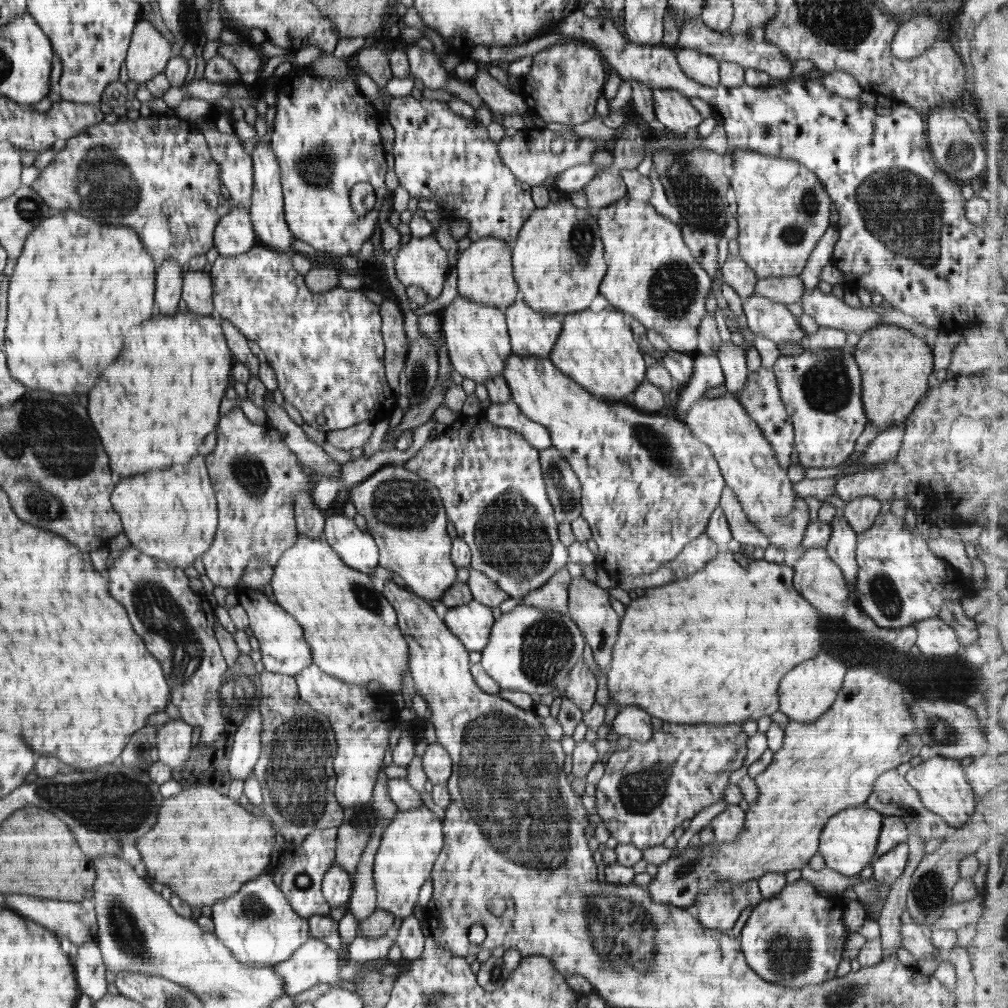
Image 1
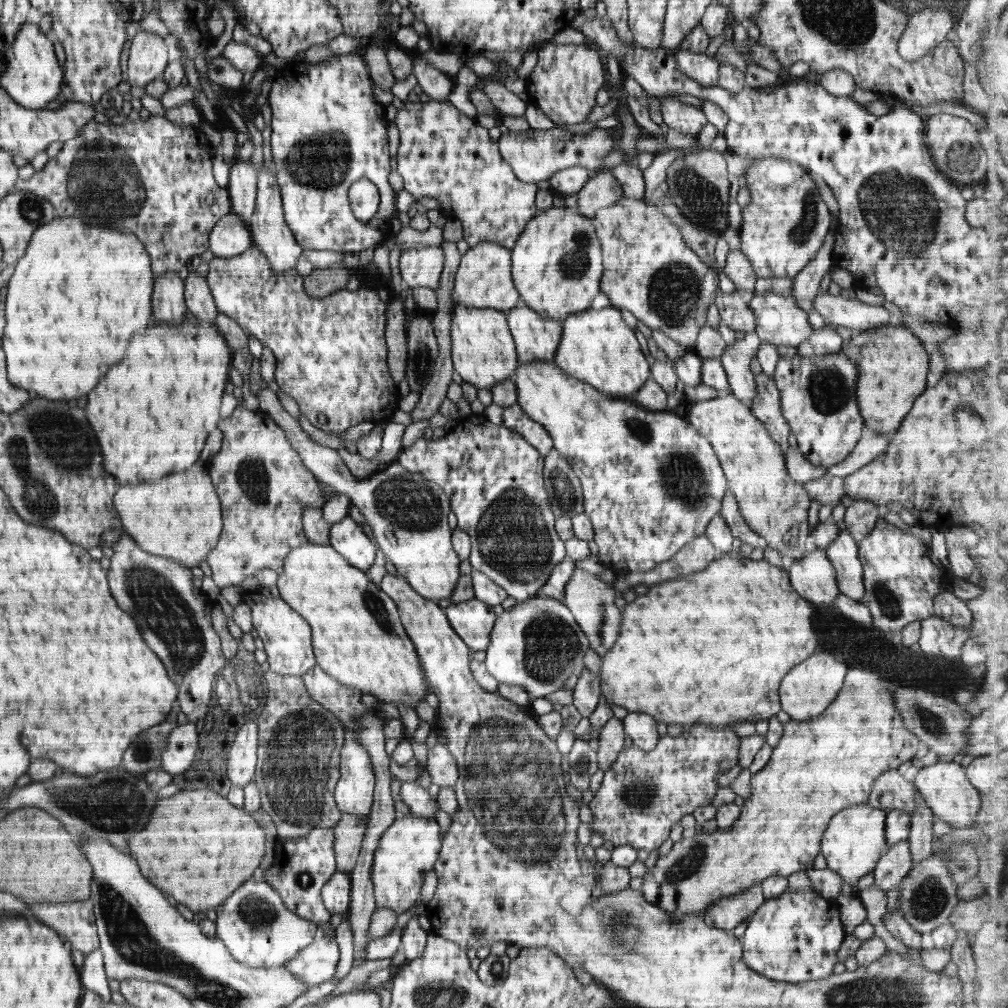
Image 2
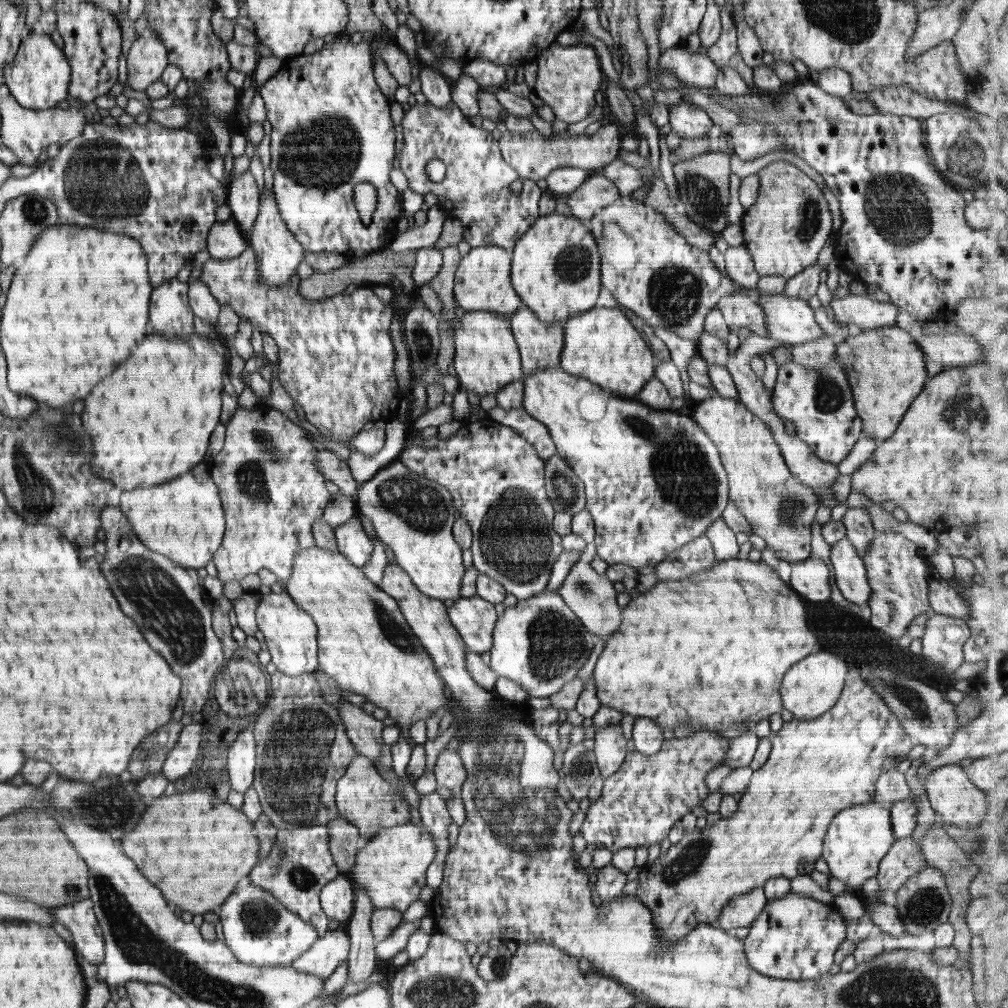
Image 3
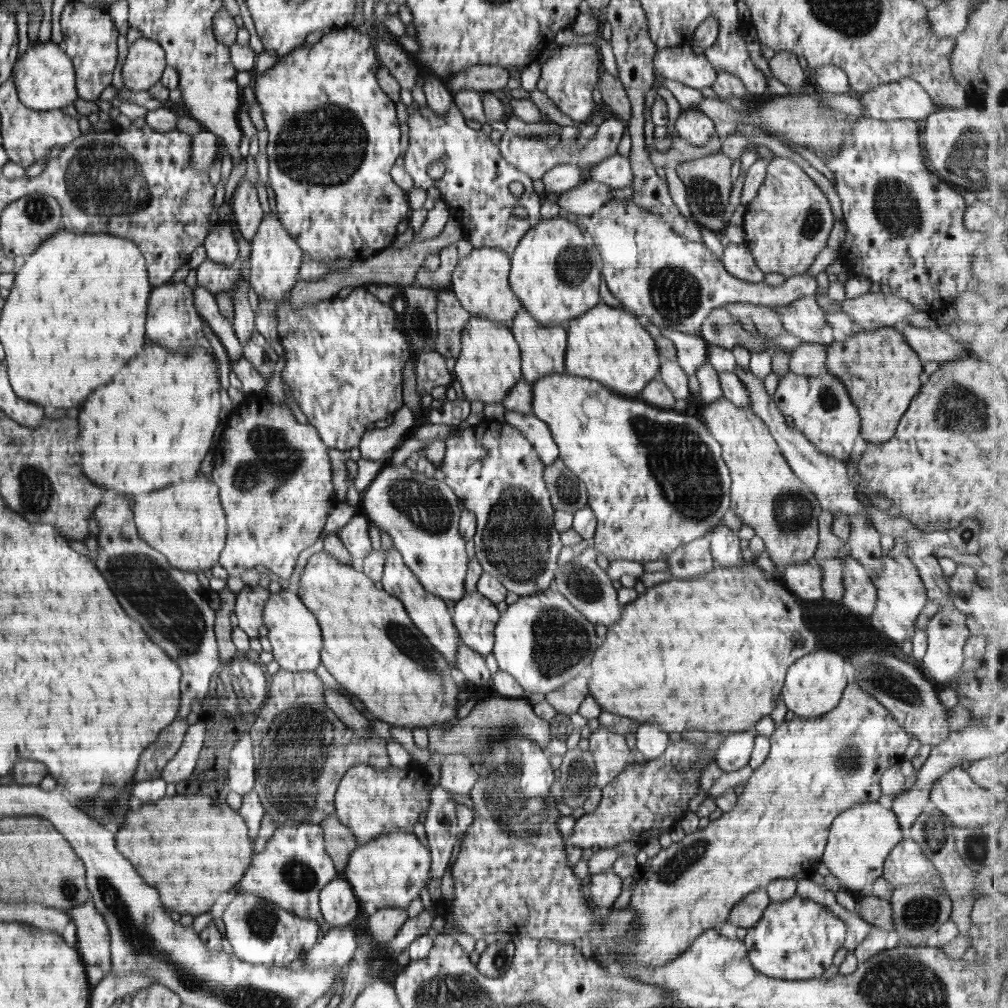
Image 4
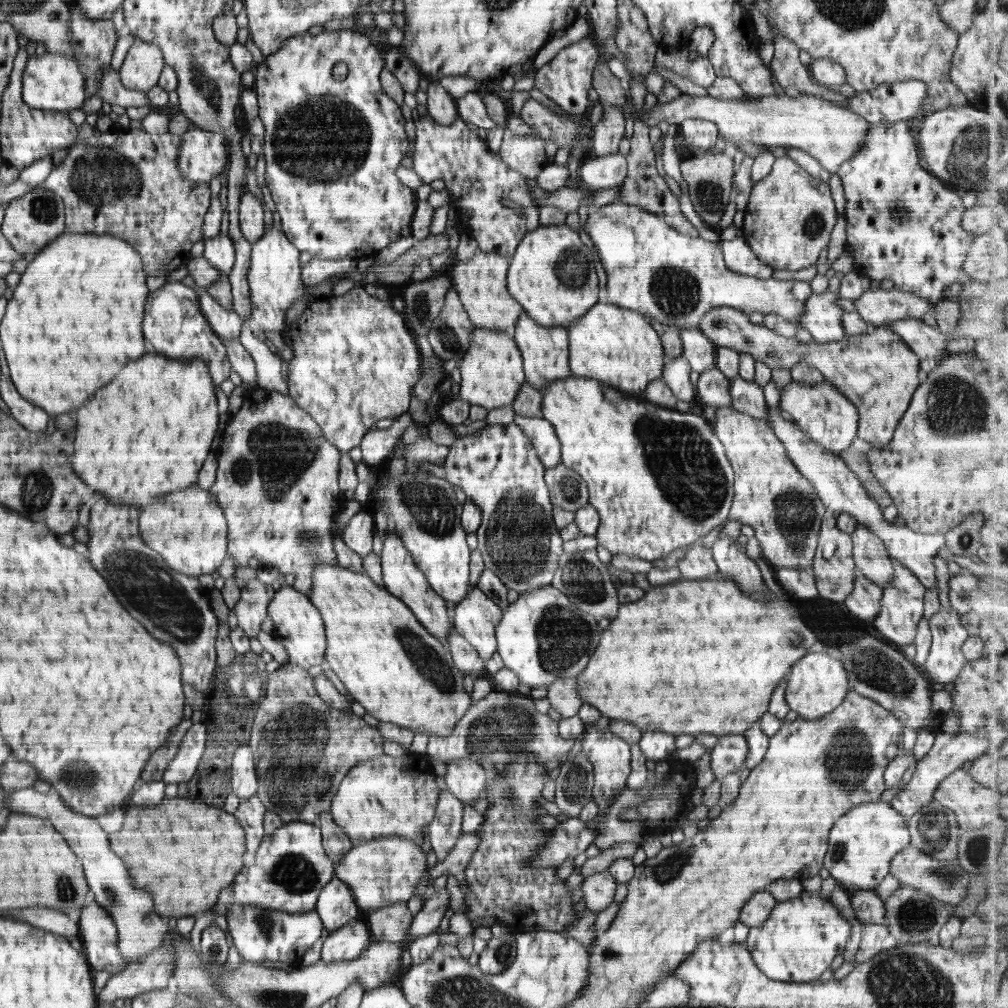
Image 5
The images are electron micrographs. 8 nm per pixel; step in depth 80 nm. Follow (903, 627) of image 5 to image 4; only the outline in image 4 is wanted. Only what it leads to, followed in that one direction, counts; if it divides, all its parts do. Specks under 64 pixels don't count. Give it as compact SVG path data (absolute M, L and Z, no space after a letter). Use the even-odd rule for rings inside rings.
M896 538L894 546L890 550L884 550L880 555L881 571L871 579L877 590L876 606L869 616L872 626L876 626L887 638L896 641L899 645L903 640L913 638L919 614L929 600L918 567L907 557L906 549L906 539Z

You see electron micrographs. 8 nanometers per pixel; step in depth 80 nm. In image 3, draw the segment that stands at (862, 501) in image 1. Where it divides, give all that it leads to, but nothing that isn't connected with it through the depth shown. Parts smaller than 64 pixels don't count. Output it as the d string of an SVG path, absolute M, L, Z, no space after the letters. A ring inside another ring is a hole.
M848 508L842 521L846 527L846 537L856 547L857 553L863 557L876 536L868 509Z

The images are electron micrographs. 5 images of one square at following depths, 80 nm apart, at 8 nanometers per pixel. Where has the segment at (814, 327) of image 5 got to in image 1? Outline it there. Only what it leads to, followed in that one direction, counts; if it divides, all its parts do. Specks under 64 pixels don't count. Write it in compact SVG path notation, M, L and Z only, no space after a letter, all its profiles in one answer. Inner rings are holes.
M752 295L742 306L746 315L747 328L757 336L777 344L781 342L800 342L806 335L800 329L799 320L786 305L774 302L763 296Z

